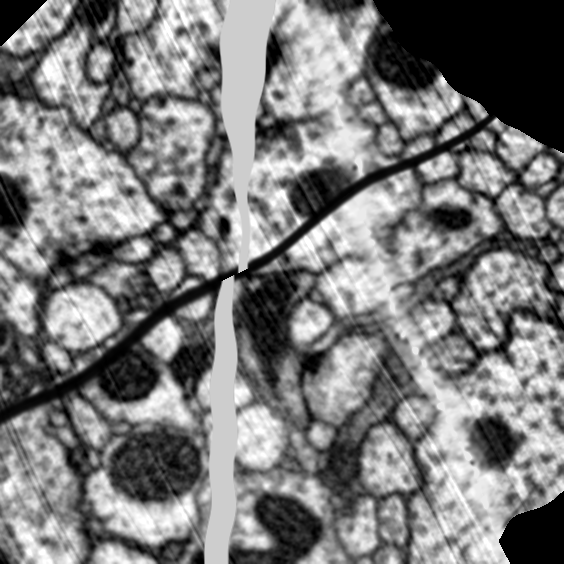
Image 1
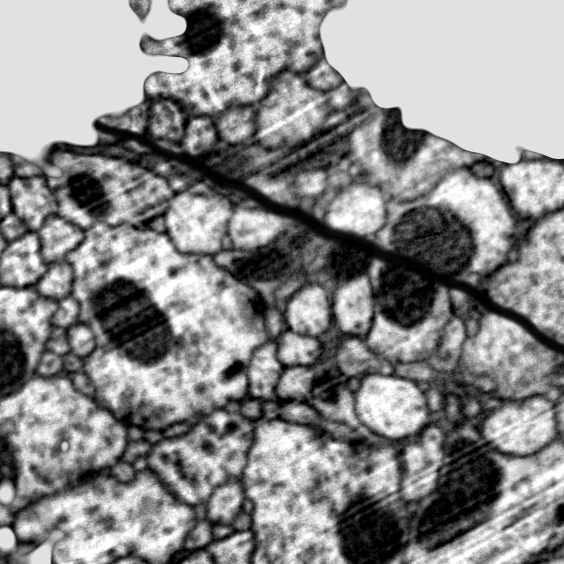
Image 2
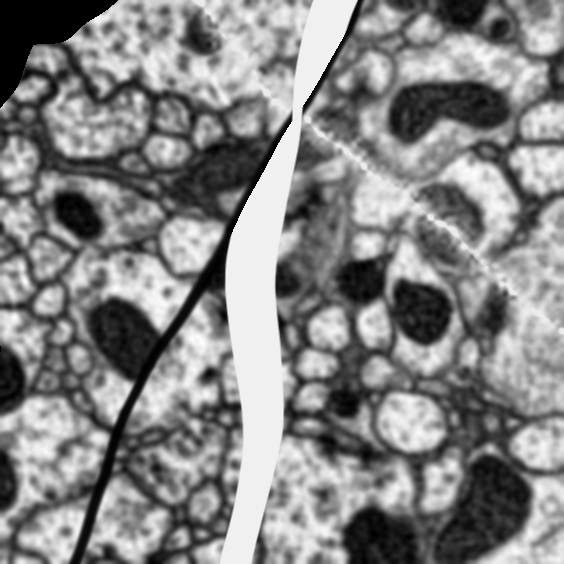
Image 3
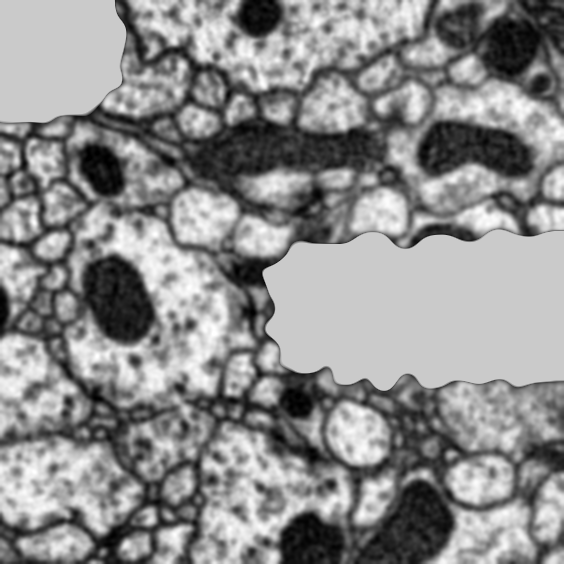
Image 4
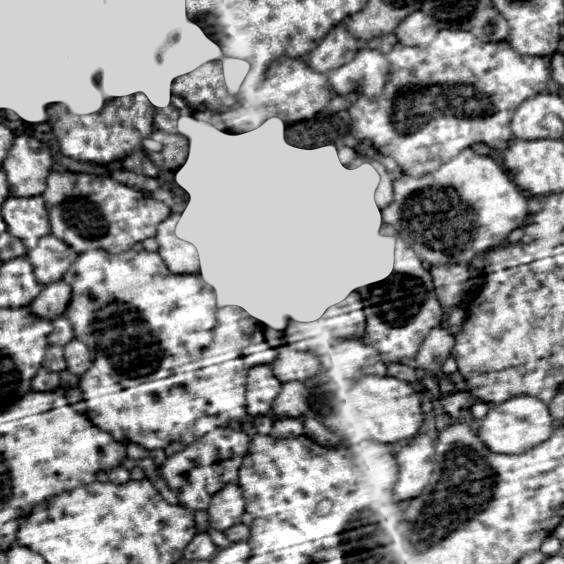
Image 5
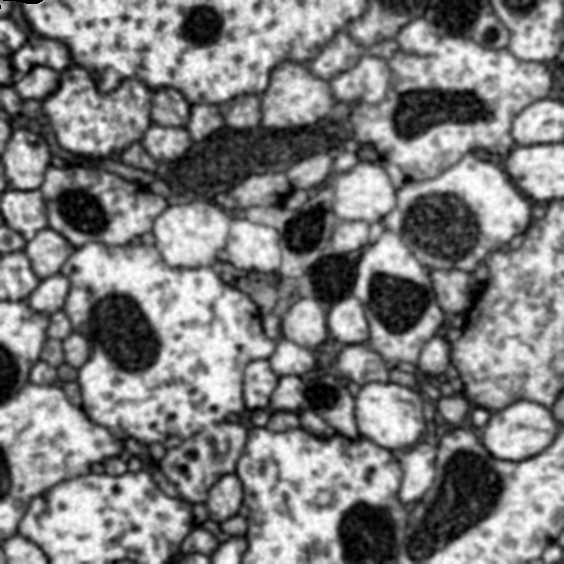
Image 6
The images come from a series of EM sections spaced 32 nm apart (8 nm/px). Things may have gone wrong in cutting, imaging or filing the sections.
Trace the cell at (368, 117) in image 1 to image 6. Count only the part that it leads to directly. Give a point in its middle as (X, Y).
(52, 353)

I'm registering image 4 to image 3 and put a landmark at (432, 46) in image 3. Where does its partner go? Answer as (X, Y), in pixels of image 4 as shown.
(472, 88)

